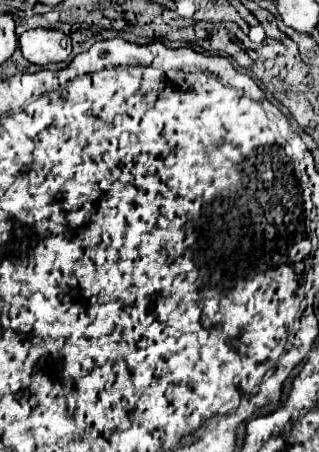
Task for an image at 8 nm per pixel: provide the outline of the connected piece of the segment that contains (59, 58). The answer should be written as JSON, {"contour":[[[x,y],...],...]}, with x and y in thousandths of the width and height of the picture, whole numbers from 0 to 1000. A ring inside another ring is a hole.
{"contour":[[[110,62],[60,84],[72,124],[116,146],[204,137],[223,119],[223,84],[185,66]]]}

